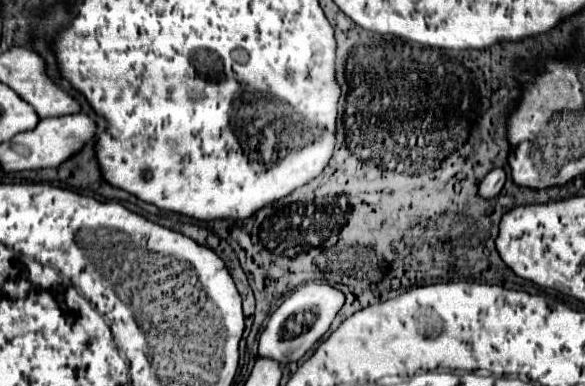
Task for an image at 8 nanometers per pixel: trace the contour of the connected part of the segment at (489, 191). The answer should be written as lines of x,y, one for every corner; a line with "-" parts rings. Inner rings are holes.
502,167
492,169
492,171
486,175
486,179
482,181
482,185
480,185
480,195
482,195
482,197
486,197
486,199
496,197
496,195
500,193
500,189
504,187
506,179
508,179
506,169
502,169

